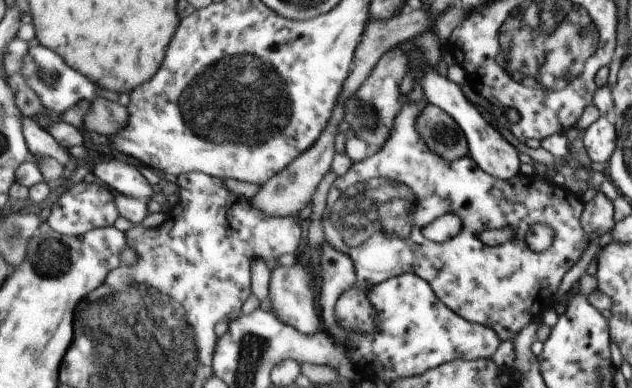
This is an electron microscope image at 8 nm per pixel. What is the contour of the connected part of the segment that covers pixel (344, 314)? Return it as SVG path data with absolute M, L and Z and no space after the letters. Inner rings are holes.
M410 71L413 85L406 95L407 103L403 103L399 113L395 115L393 127L383 147L377 153L352 163L348 172L333 181L327 193L326 207L321 217L324 241L351 259L355 275L353 287L347 289L334 306L335 318L343 330L371 335L377 327L375 311L371 307L367 291L389 277L411 273L423 279L431 287L433 295L453 313L461 315L470 323L489 327L498 334L500 341L511 341L522 332L523 325L536 322L539 313L552 307L551 299L559 287L561 277L575 265L585 247L588 247L586 233L579 220L579 213L585 207L575 201L575 196L571 205L570 194L560 188L555 179L539 180L535 174L520 174L509 180L497 180L483 173L468 156L446 161L431 151L422 141L415 123L415 117L420 116L423 107L428 105L427 99L423 97L423 91L417 83L419 71ZM445 213L453 213L461 219L461 231L445 242L425 239L421 235L421 229ZM531 225L547 225L553 229L553 241L549 249L535 253L527 247L525 237ZM505 227L513 231L513 237L501 245L488 247L477 237L477 233L481 231Z

